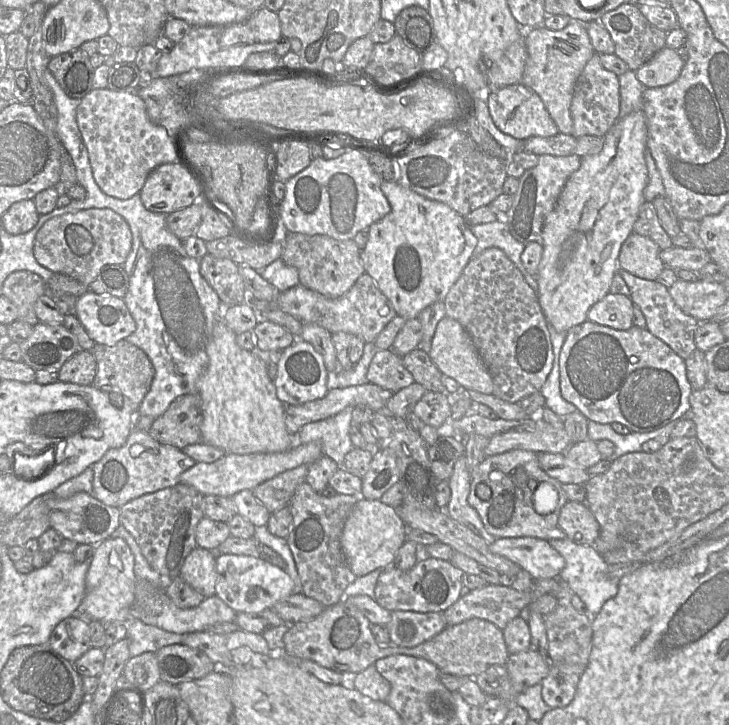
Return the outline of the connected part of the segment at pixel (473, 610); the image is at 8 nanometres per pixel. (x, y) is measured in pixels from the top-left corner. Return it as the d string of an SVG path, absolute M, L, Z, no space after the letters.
M486 584L461 595L443 611L443 615L447 626L479 618L488 620L503 630L535 598L533 593L519 591L511 586Z

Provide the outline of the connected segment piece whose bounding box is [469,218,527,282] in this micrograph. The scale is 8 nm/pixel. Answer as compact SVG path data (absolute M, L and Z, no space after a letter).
M499 218L494 222L469 227L477 238L477 245L473 251L472 258L478 257L488 248L499 248L520 270L527 282L527 277L525 275L527 274L527 270L521 260L521 255L526 245L512 236L504 218Z

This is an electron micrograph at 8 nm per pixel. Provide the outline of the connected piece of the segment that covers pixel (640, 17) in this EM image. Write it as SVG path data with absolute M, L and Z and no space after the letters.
M635 3L621 4L603 14L599 22L607 29L614 42L614 54L628 65L629 70L636 71L642 67L666 45L667 33L652 25Z

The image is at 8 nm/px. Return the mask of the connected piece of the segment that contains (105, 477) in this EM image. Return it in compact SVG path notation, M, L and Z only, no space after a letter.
M133 429L123 446L108 450L92 465L92 495L108 506L120 508L134 498L176 485L181 474L195 463L181 449L159 443L147 431Z

